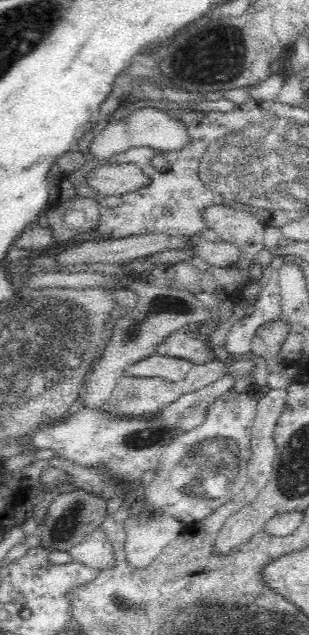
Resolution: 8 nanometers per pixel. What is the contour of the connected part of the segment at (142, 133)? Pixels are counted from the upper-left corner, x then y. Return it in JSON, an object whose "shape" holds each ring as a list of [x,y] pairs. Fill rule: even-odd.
{"shape":[[[141,107],[119,121],[111,121],[105,129],[98,132],[90,146],[90,153],[99,160],[110,158],[119,153],[125,153],[131,147],[151,147],[161,152],[173,151],[179,153],[191,143],[185,124],[167,113],[153,108]]]}

